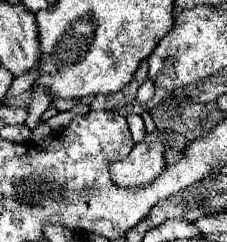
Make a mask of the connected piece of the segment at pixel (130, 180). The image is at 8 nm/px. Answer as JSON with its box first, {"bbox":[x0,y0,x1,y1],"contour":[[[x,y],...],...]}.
{"bbox":[111,130,167,186],"contour":[[[159,130],[145,134],[127,158],[111,164],[111,176],[117,186],[145,186],[165,170],[167,146],[159,142]]]}

